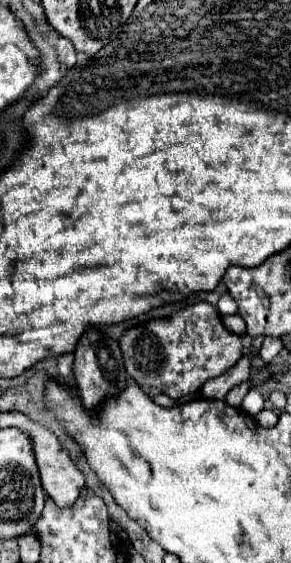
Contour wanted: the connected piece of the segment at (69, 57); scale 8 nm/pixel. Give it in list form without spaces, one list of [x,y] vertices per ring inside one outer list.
[[[57,37],[55,49],[57,49],[57,57],[59,57],[61,63],[65,63],[67,67],[73,67],[73,65],[75,65],[77,51],[73,49],[73,43],[71,43],[67,37]]]

